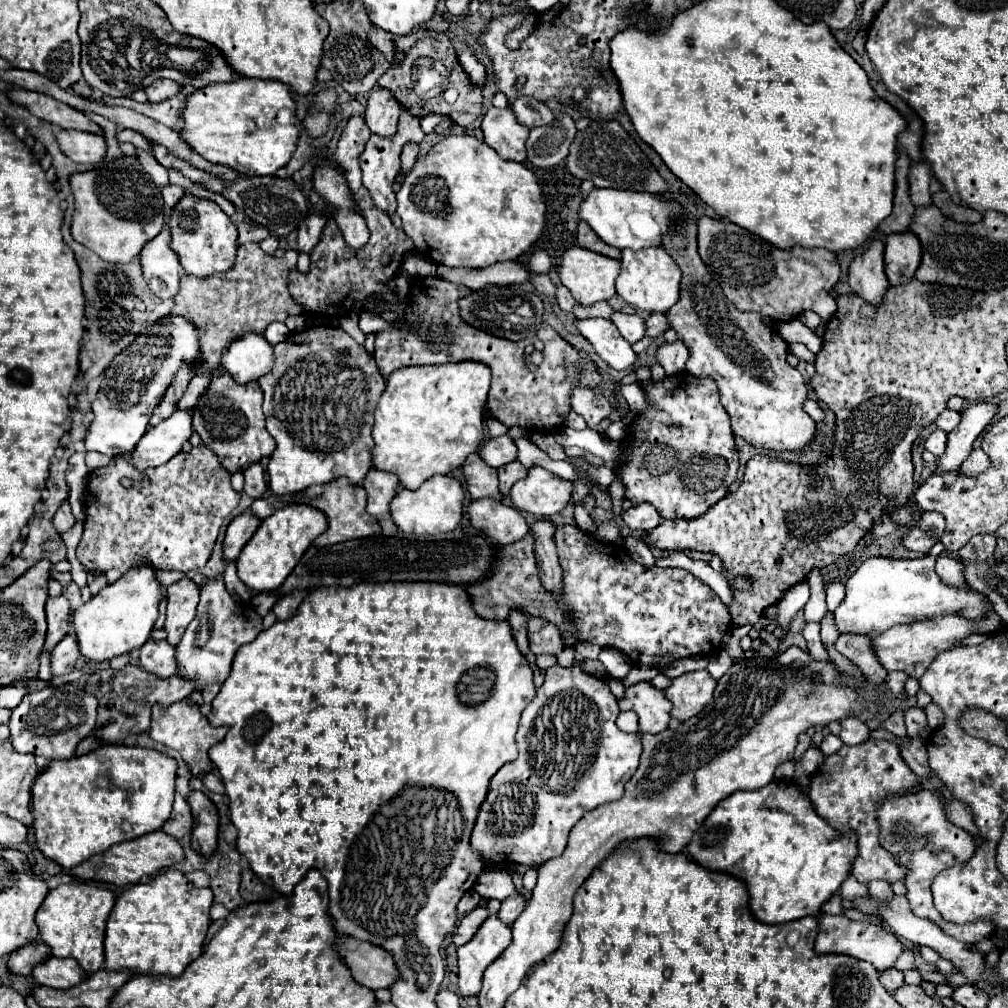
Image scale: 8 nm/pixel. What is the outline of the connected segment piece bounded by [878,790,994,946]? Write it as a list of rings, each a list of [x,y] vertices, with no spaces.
[[[918,790],[908,796],[884,800],[882,806],[878,808],[878,822],[880,822],[880,844],[886,850],[890,850],[892,854],[896,854],[898,862],[910,870],[904,880],[904,884],[908,888],[906,898],[910,902],[910,910],[920,918],[928,918],[928,920],[936,922],[944,934],[948,934],[964,944],[974,946],[974,944],[982,942],[984,938],[988,938],[994,930],[994,926],[990,922],[978,920],[978,922],[966,924],[966,926],[950,924],[940,916],[940,912],[932,904],[930,886],[932,886],[934,878],[940,874],[940,870],[946,870],[954,864],[964,864],[974,854],[974,836],[970,832],[954,826],[946,818],[944,798],[934,790]]]

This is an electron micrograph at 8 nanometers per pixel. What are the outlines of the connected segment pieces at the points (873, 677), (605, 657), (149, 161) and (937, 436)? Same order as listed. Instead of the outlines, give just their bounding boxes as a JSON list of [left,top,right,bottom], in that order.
[[836,634,886,684],[598,648,630,678],[138,150,170,188],[926,430,948,456]]

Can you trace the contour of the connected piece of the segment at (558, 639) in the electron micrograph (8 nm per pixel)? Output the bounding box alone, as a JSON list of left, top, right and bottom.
[528,618,566,654]

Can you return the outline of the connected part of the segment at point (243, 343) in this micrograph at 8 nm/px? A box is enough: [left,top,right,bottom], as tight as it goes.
[222,334,274,384]

